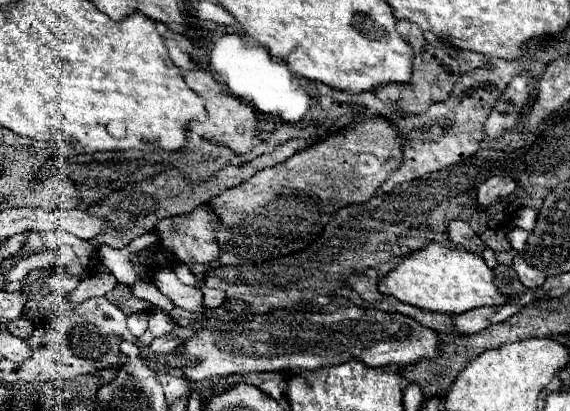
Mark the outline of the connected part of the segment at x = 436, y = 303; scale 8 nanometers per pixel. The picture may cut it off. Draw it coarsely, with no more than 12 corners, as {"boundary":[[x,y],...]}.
{"boundary":[[426,242],[380,294],[450,316],[506,304],[482,256]]}

